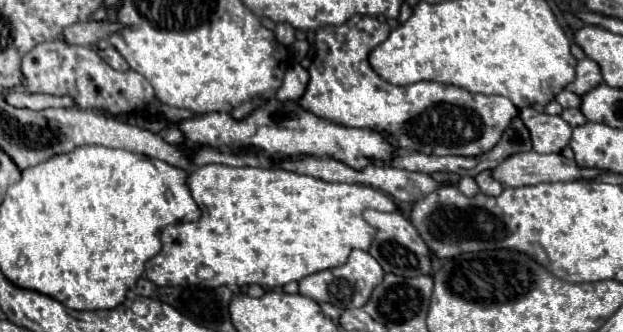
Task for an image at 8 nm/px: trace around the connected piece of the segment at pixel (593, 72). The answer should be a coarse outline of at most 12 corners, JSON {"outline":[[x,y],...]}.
{"outline":[[585,58],[567,90],[583,96],[603,82],[599,64]]}

